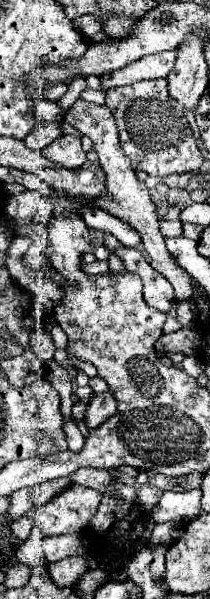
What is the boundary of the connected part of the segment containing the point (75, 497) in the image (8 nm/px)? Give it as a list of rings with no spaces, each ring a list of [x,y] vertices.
[[[70,484],[48,504],[32,508],[28,516],[32,516],[34,524],[40,526],[44,536],[78,534],[86,528],[86,522],[90,522],[90,518],[96,514],[100,496],[102,494],[98,490],[84,488],[80,484]]]

